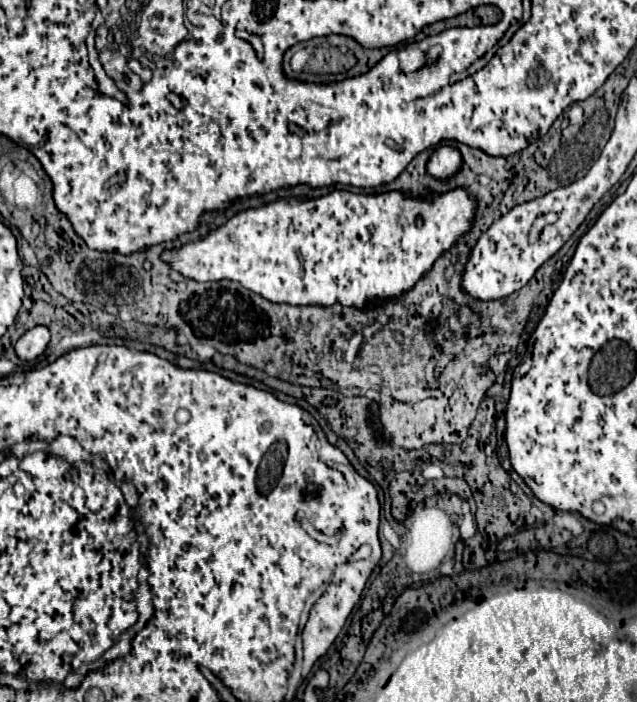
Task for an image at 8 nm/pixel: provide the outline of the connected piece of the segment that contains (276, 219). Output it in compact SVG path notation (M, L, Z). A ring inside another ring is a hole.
M457 188L455 192L447 192L447 194L435 194L431 192L431 200L423 200L423 198L409 198L405 192L383 192L383 194L353 194L347 190L335 190L327 196L321 196L317 200L297 200L297 198L289 198L289 200L275 200L271 204L265 204L263 208L249 208L245 212L239 212L237 216L233 216L227 224L223 224L221 228L217 228L215 232L211 232L205 240L201 242L191 242L185 244L183 248L171 250L171 252L163 252L163 260L169 262L177 272L181 272L187 278L193 278L197 282L213 282L213 280L235 280L239 284L243 284L245 288L261 294L263 298L271 300L271 302L287 302L293 306L307 306L307 304L317 304L317 306L331 306L335 302L341 302L343 306L357 306L363 308L367 306L369 300L373 298L399 298L403 292L411 290L415 286L415 282L419 278L423 278L433 262L445 252L449 250L473 224L473 216L475 216L475 200L473 196L465 190L465 188Z

